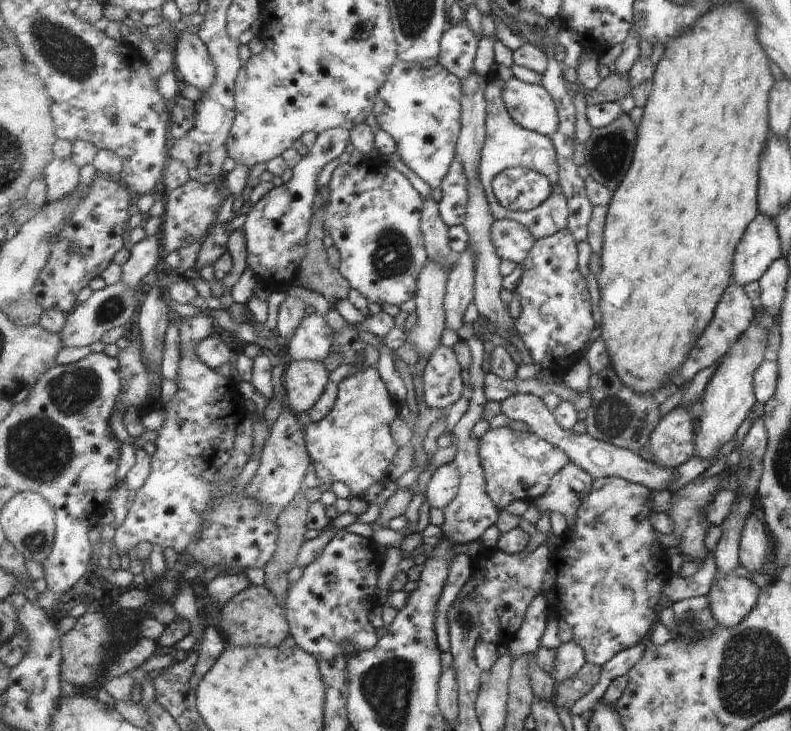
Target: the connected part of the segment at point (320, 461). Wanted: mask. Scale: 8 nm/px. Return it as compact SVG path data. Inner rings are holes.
M376 366L356 372L338 385L336 407L329 416L306 424L306 447L320 482L341 481L350 489L349 498L363 498L371 486L386 480L388 468L399 450L391 436L391 422L399 416L400 407Z

